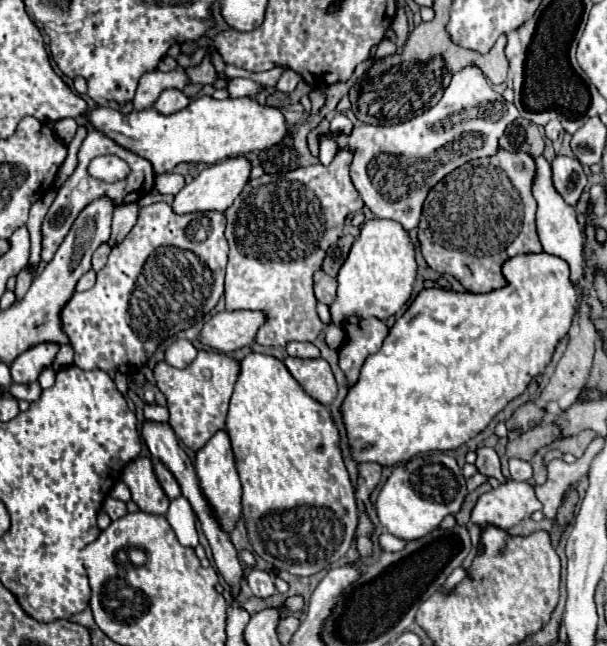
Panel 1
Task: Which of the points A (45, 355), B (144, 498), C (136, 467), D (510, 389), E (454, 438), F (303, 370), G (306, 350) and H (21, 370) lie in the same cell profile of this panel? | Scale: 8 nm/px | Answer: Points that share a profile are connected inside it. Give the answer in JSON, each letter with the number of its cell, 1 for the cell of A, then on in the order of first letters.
{"A":1,"B":2,"C":2,"D":3,"E":3,"F":4,"G":5,"H":1}

